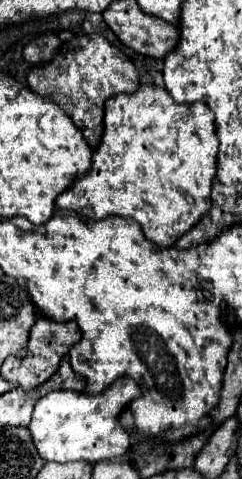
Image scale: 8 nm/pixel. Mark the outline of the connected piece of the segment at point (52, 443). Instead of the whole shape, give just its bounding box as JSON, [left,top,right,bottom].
[28,379,140,463]

